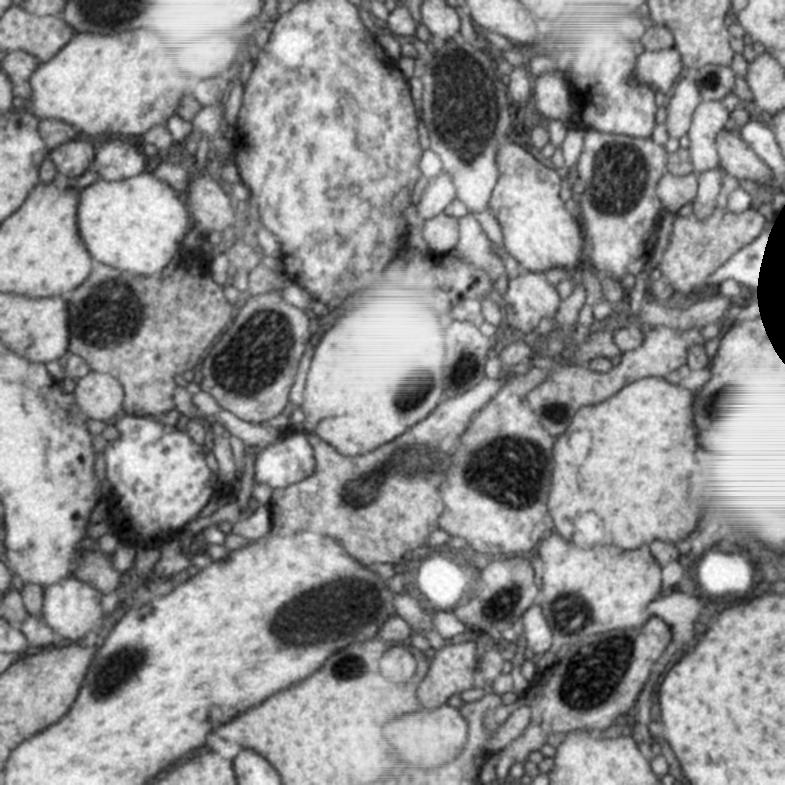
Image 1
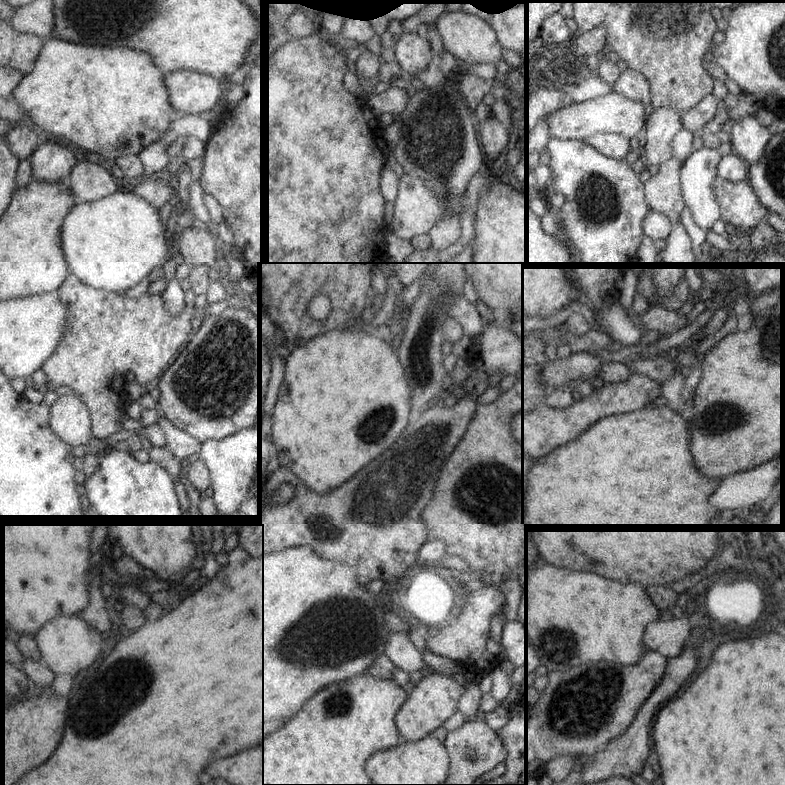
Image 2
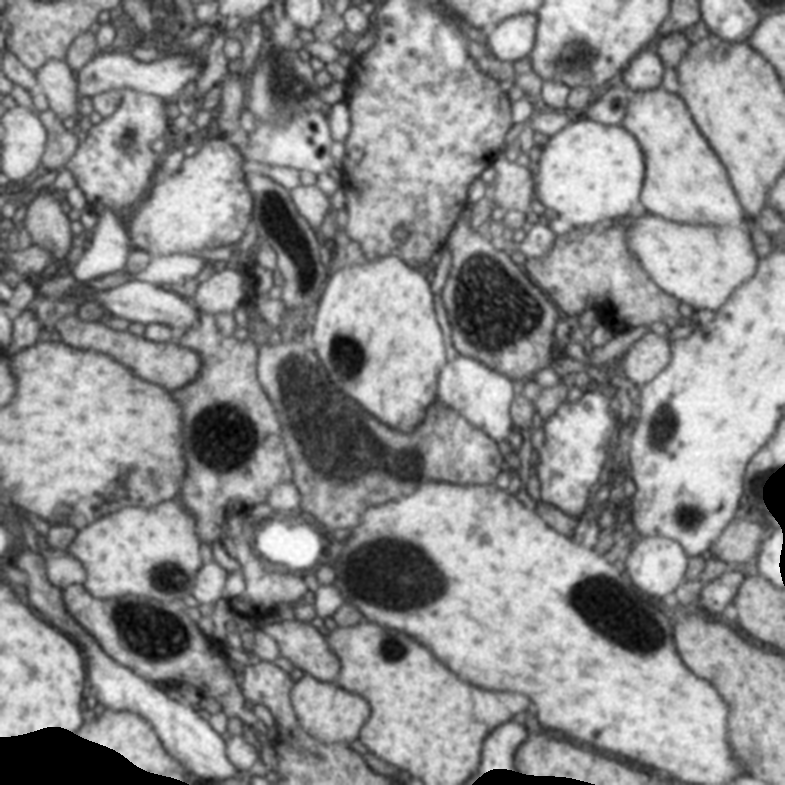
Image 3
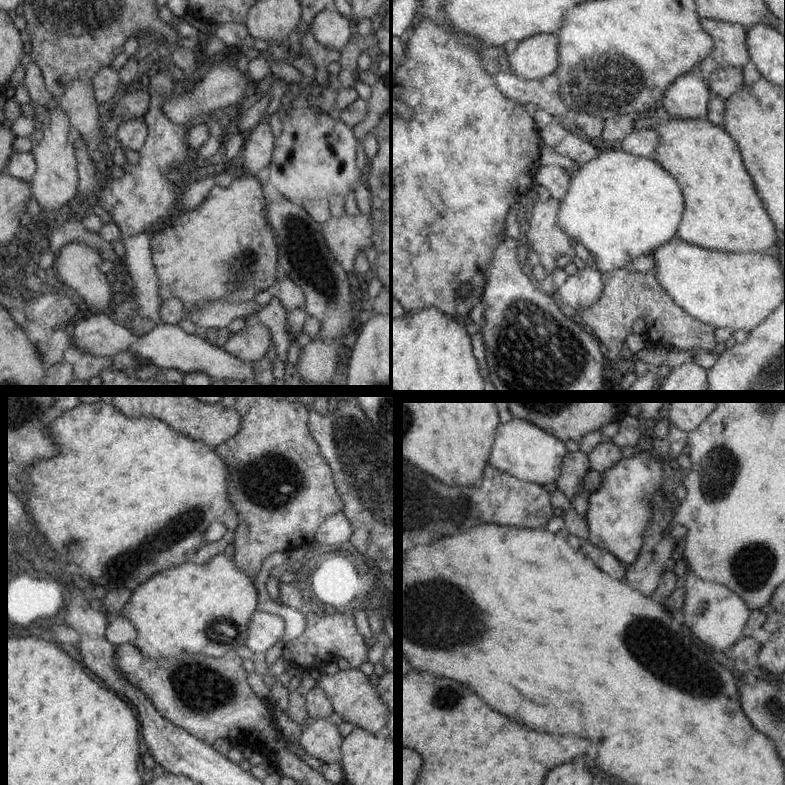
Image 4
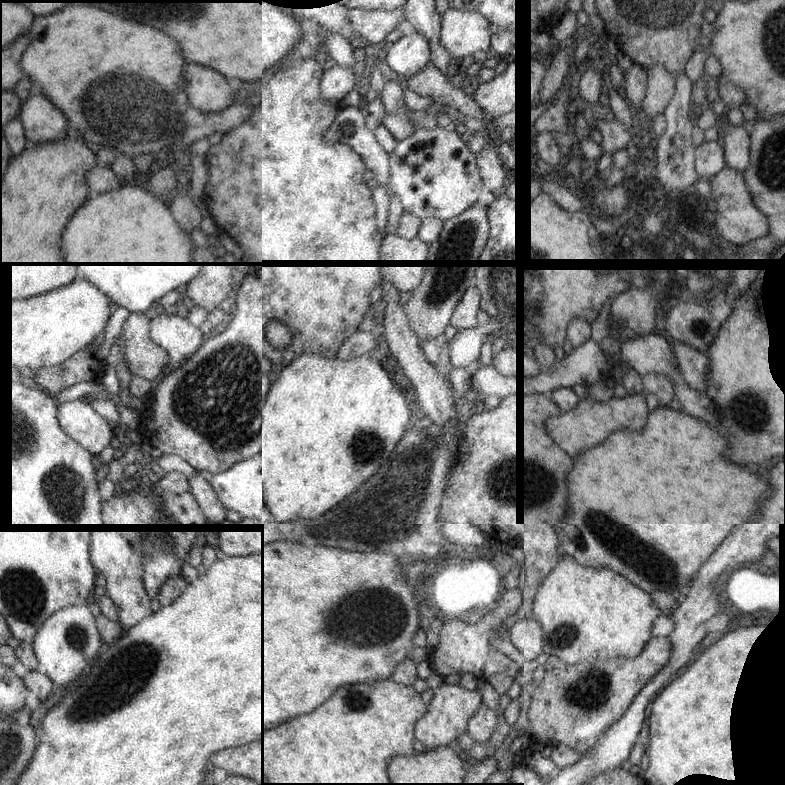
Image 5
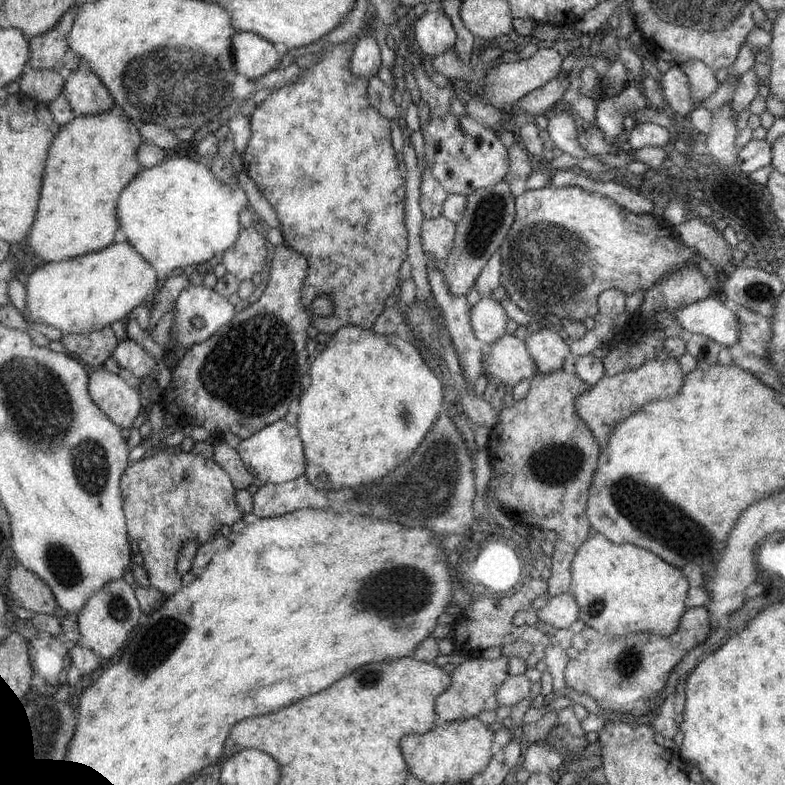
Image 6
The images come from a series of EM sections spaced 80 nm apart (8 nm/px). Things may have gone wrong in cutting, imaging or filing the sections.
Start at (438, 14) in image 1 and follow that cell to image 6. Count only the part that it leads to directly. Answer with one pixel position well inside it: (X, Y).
(434, 33)

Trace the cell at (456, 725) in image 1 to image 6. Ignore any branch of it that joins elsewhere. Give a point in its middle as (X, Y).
(454, 752)

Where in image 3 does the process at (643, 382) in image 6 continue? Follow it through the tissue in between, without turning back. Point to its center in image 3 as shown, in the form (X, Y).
(172, 367)

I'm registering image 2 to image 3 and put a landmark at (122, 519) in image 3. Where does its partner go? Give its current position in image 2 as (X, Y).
(606, 584)

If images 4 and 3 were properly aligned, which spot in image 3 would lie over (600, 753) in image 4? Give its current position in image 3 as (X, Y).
(537, 712)

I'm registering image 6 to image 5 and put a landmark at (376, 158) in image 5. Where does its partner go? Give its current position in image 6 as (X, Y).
(405, 130)

